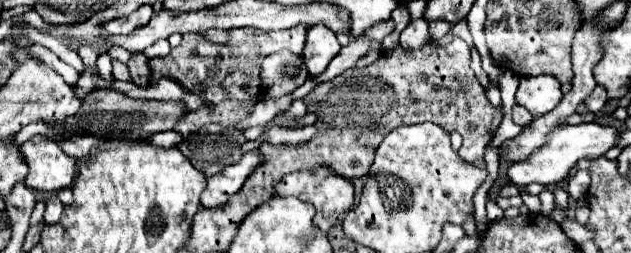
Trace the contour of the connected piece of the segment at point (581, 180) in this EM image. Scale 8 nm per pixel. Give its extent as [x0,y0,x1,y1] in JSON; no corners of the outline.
[568,171,590,201]

